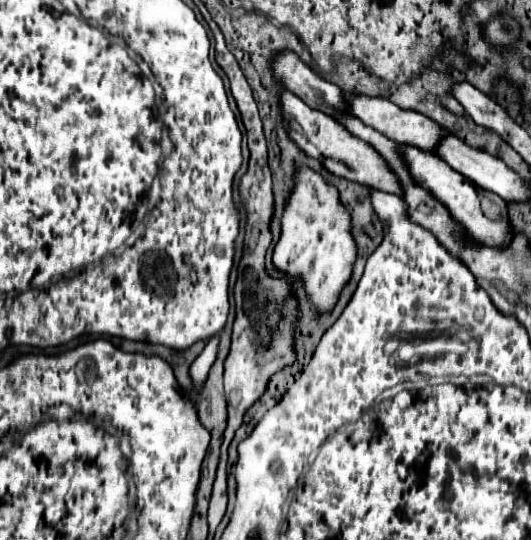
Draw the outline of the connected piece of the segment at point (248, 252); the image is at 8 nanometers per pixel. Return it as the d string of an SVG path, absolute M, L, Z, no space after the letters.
M217 29L215 39L215 61L217 65L227 73L231 83L231 95L237 101L237 107L241 111L241 119L247 131L247 143L251 151L249 159L249 171L241 177L241 195L247 205L249 221L247 221L247 237L245 237L245 251L243 259L239 263L239 281L235 285L235 325L233 325L233 339L231 339L231 351L225 359L225 393L229 393L227 401L227 429L225 437L233 437L233 429L239 429L243 423L241 409L245 409L245 401L241 401L241 393L265 393L271 377L285 369L287 365L293 365L297 359L295 353L295 325L299 319L299 301L293 293L293 279L275 279L265 269L265 255L271 247L273 235L271 235L271 217L275 211L275 199L273 199L273 181L271 171L267 165L267 141L263 135L263 123L257 111L257 103L253 99L251 87L237 65L237 59L227 49L227 45L221 41L223 35Z

